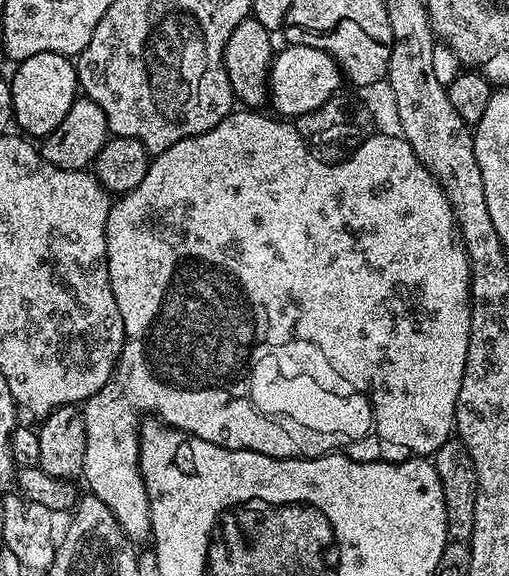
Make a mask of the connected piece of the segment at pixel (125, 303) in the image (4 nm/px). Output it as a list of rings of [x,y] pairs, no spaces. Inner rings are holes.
[[[252,108],[237,109],[227,114],[214,128],[198,136],[178,140],[178,144],[170,144],[170,148],[149,161],[146,176],[142,176],[142,184],[138,184],[138,188],[134,188],[129,194],[119,195],[108,213],[106,248],[110,288],[114,292],[118,312],[122,312],[125,331],[140,330],[140,342],[132,337],[125,341],[112,379],[97,394],[82,403],[86,424],[86,456],[82,482],[88,485],[90,493],[98,496],[102,504],[106,504],[106,508],[110,508],[110,512],[114,512],[114,520],[118,520],[122,532],[126,532],[128,539],[137,548],[147,547],[152,542],[150,500],[146,496],[146,484],[140,475],[138,419],[141,416],[155,416],[175,430],[184,430],[202,440],[210,440],[210,444],[218,444],[231,450],[262,452],[271,458],[287,458],[287,453],[291,450],[276,427],[267,427],[267,422],[250,414],[247,403],[230,400],[228,394],[214,388],[210,390],[210,386],[206,384],[206,368],[216,368],[216,340],[220,340],[222,330],[228,332],[230,328],[242,326],[244,316],[254,316],[254,322],[258,326],[256,330],[268,332],[270,338],[287,337],[292,330],[292,334],[308,334],[308,338],[336,338],[336,342],[348,342],[348,350],[364,350],[364,366],[368,366],[368,370],[364,370],[364,386],[373,389],[377,409],[373,418],[376,439],[363,443],[365,459],[398,463],[413,456],[432,456],[454,434],[456,401],[462,388],[462,372],[466,368],[466,352],[470,344],[472,297],[468,254],[460,241],[456,216],[452,213],[452,205],[446,200],[444,189],[436,183],[436,177],[422,165],[418,156],[414,156],[410,144],[403,136],[395,133],[373,133],[365,138],[364,143],[350,157],[342,162],[331,163],[313,153],[291,121],[281,120],[271,113],[260,113],[264,112],[257,112]]]

